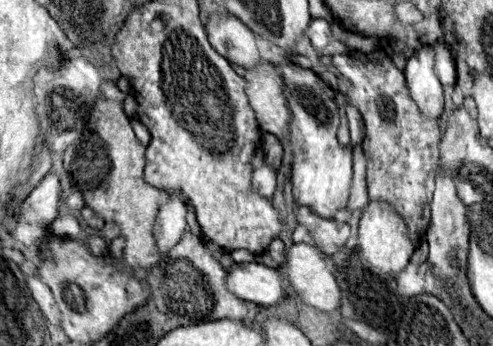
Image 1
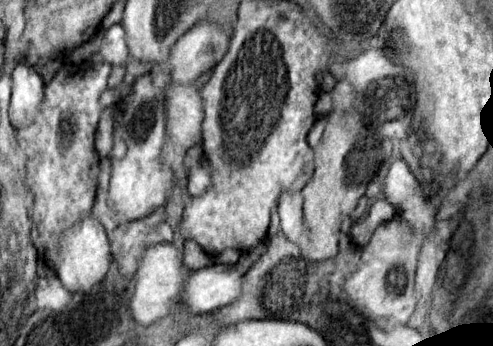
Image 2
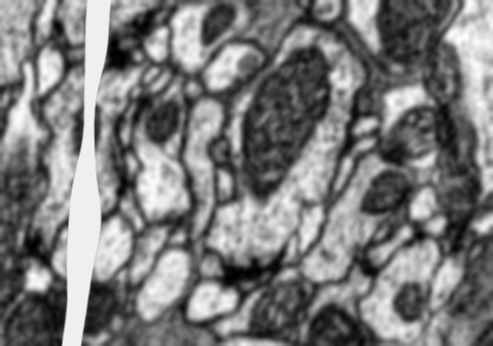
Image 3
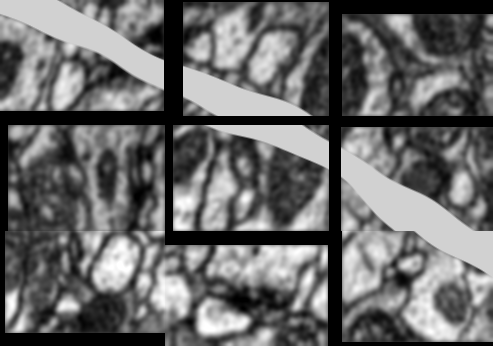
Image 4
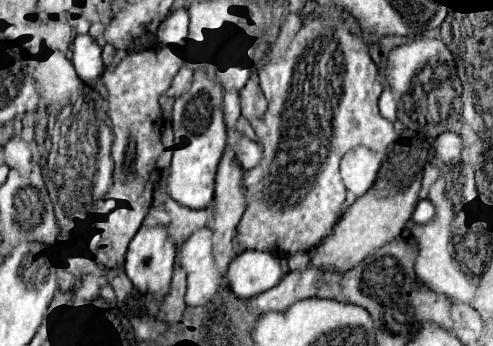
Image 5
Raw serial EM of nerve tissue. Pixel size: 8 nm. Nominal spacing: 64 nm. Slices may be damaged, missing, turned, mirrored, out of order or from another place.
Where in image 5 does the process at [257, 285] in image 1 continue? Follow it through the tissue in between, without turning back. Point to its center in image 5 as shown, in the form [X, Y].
[253, 272]

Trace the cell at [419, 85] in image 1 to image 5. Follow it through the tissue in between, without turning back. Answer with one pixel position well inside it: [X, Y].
[87, 58]

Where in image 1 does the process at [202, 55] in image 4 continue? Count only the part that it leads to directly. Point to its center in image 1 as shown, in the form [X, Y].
[318, 32]

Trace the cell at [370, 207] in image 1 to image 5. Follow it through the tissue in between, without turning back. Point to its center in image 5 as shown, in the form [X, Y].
[151, 259]

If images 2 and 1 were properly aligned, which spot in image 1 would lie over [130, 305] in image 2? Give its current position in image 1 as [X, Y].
[342, 294]

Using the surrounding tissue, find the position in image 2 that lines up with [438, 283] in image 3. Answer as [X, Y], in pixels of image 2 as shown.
[424, 256]

